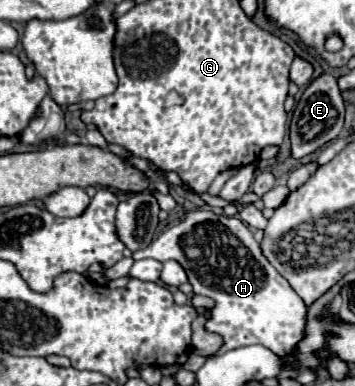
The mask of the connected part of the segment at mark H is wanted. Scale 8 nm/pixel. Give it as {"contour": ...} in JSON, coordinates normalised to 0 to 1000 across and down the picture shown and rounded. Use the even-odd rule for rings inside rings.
{"contour":[[[583,541],[538,547],[493,588],[476,588],[437,624],[425,624],[420,640],[375,655],[380,676],[408,671],[408,666],[425,666],[442,676],[476,676],[476,671],[499,676],[521,697],[532,733],[544,738],[544,759],[583,764],[606,780],[589,811],[589,826],[577,837],[577,852],[628,873],[628,894],[611,909],[611,920],[668,904],[668,899],[696,899],[696,894],[741,894],[792,930],[831,920],[837,889],[848,883],[848,873],[859,873],[859,801],[865,795],[854,775],[803,728],[803,718],[792,718],[792,707],[780,707],[769,687],[758,687],[758,671],[735,655],[730,630],[718,624],[713,604],[679,567],[611,557]]]}

